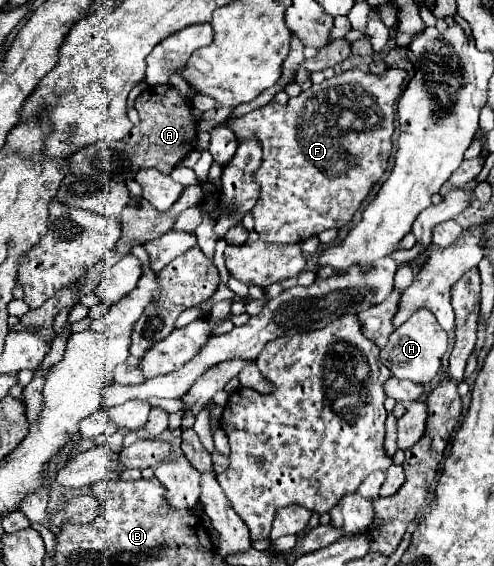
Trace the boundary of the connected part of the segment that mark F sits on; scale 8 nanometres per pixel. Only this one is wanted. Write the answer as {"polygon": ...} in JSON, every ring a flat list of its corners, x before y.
{"polygon":[[349,69,331,79,323,79,319,85,313,85,307,91,301,91,301,95,291,97,287,105,271,101,265,107,229,123,231,131,235,131,241,139,257,137,263,147,263,163,255,173,261,195,251,211,255,231,259,233,261,241,301,243,325,229,341,229,353,221,357,209,389,167,393,147,391,137,395,129,395,103,401,97,403,81,403,69,387,69,381,75]]}

